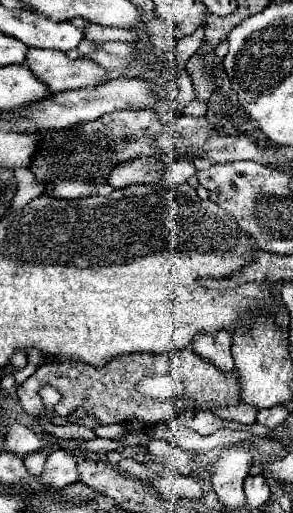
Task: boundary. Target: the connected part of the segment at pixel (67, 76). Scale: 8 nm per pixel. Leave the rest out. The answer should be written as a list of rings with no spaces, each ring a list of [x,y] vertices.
[[[28,48],[26,66],[46,86],[50,86],[50,92],[98,86],[108,80],[106,70],[96,62],[90,62],[88,58],[70,60],[60,50]]]

